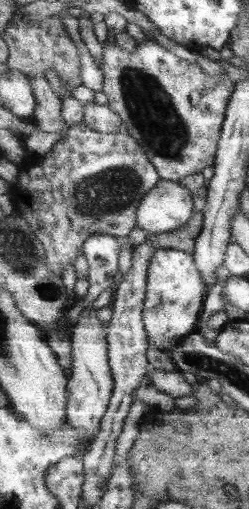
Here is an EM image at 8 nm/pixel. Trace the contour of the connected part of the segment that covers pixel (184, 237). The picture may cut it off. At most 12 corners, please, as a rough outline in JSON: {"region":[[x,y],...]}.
{"region":[[204,209],[174,232],[149,235],[156,249],[193,254],[203,230]]}

